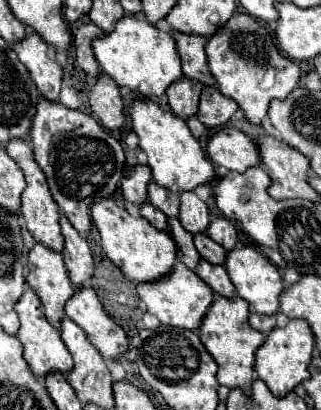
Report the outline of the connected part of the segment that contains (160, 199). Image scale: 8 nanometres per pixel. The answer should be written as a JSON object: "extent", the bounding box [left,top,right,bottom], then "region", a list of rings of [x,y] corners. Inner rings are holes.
{"extent":[148,181,180,217],"region":[[[154,181],[148,185],[148,199],[150,199],[150,203],[156,207],[156,209],[160,209],[164,215],[168,215],[168,217],[178,217],[178,211],[180,211],[180,207],[178,207],[178,193],[170,193],[168,189],[164,189],[164,187],[160,187],[160,185],[156,185]]]}

